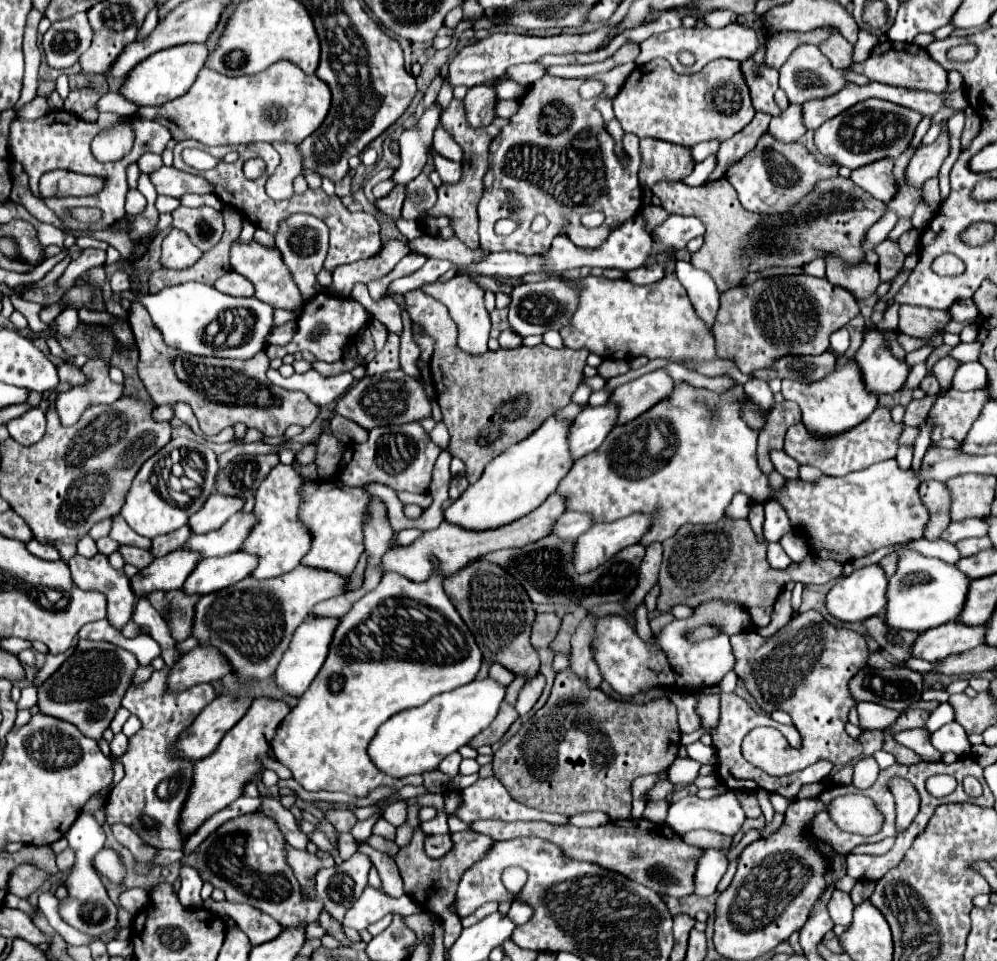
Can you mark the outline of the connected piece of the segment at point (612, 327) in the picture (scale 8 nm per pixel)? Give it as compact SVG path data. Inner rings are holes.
M668 274L660 282L648 286L602 276L586 276L578 282L582 282L578 310L572 322L560 330L568 348L588 348L602 358L666 356L688 358L692 362L716 358L714 336L706 332L706 326L694 314L694 306L676 274Z

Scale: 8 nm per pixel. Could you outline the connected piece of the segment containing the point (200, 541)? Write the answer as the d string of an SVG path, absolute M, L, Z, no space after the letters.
M238 512L228 518L228 522L214 532L208 534L192 534L192 538L184 544L184 548L196 550L202 554L202 558L210 556L226 556L232 552L238 552L250 534L250 528L258 522L258 518L250 512Z

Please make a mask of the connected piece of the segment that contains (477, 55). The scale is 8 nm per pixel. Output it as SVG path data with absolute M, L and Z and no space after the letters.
M602 26L590 34L560 34L560 36L550 36L550 38L538 38L538 36L522 36L514 32L496 32L484 40L478 40L476 44L470 44L462 48L450 62L448 68L448 78L452 86L476 86L482 82L488 82L492 78L498 78L506 72L508 66L522 64L522 62L536 62L538 58L546 54L570 54L570 52L594 52L598 46L604 42L606 34L614 26Z

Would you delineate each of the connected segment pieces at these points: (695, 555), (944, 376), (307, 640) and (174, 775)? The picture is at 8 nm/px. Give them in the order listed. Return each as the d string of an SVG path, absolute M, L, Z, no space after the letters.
M730 520L718 526L718 532L698 532L698 524L684 524L676 536L662 542L664 558L660 566L658 612L670 612L672 606L684 604L696 608L708 600L736 600L750 612L754 626L770 622L772 606L784 584L790 580L826 584L842 574L842 564L806 556L802 564L790 564L786 570L774 570L766 560L768 542L758 542L748 520Z
M946 356L946 358L942 358L942 360L936 362L936 366L934 366L934 376L940 380L940 386L942 386L942 388L950 386L950 380L954 378L954 372L956 372L958 364L960 364L960 362L954 360L952 356Z
M312 618L312 620L304 620L298 626L298 630L294 632L294 640L290 642L290 648L286 650L282 662L276 668L276 682L284 692L296 696L306 692L306 688L312 684L312 680L316 678L318 670L326 660L326 652L330 648L334 628L338 628L338 618Z
M140 600L132 618L136 624L146 624L150 628L150 636L158 642L162 648L166 666L160 672L154 672L148 682L142 686L130 686L122 706L138 716L142 720L142 728L130 738L128 750L120 758L126 770L126 776L116 784L116 788L110 792L110 798L106 802L108 812L108 824L118 822L118 816L128 816L126 824L134 828L134 832L150 846L154 848L170 848L170 850L184 850L186 838L178 830L178 820L182 812L182 804L186 802L186 796L190 792L194 764L190 760L182 760L178 756L176 744L178 734L186 730L198 712L214 700L214 690L210 684L192 686L184 692L172 692L168 688L168 672L178 662L180 652L176 650L176 642L170 636L168 624L160 618L160 614L150 606L148 600Z

